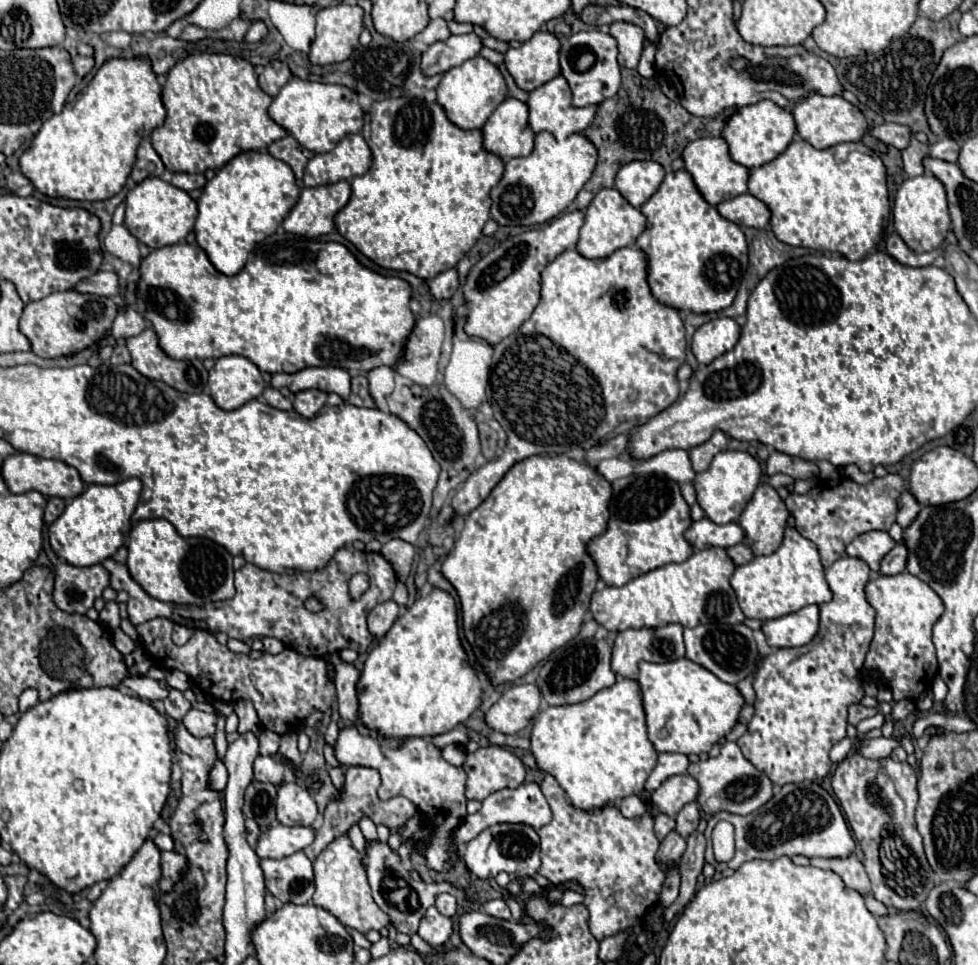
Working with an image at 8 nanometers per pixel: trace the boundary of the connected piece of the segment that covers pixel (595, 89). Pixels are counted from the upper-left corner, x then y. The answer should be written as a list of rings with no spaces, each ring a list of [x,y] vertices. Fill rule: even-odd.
[[[596,29],[580,31],[562,41],[562,49],[560,49],[562,73],[560,75],[568,81],[572,89],[572,107],[598,105],[616,95],[620,87],[620,67],[618,67],[616,55],[618,55],[616,39]]]

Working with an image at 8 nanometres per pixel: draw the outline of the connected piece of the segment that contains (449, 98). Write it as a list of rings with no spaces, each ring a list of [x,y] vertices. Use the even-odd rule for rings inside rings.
[[[476,55],[466,63],[446,71],[436,87],[436,103],[444,107],[446,117],[460,129],[482,129],[490,113],[508,97],[508,87],[498,67]]]

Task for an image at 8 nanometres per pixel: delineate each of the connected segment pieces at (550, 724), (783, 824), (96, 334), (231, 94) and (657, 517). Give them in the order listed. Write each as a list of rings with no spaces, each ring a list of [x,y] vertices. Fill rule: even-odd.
[[[622,679],[612,687],[598,691],[588,701],[576,705],[548,707],[540,711],[532,725],[530,743],[532,743],[532,755],[536,759],[538,769],[546,775],[552,775],[560,783],[560,787],[566,791],[570,803],[576,809],[588,813],[596,809],[604,809],[608,805],[618,805],[618,801],[622,801],[624,797],[640,795],[658,757],[652,743],[646,737],[640,685],[632,679]]]
[[[806,781],[806,783],[790,783],[776,791],[774,799],[766,803],[766,807],[760,807],[758,811],[740,817],[740,815],[730,815],[720,811],[718,815],[712,815],[708,819],[708,827],[704,831],[708,839],[708,849],[706,849],[706,861],[716,869],[722,871],[722,865],[714,861],[712,857],[712,843],[710,843],[710,833],[718,821],[730,821],[736,829],[736,855],[732,861],[726,863],[726,867],[738,869],[742,863],[752,861],[752,859],[778,859],[782,855],[794,857],[794,855],[804,855],[804,857],[822,857],[822,859],[834,859],[834,857],[850,857],[854,855],[856,843],[852,839],[852,833],[840,813],[838,803],[834,797],[824,791],[818,783]]]
[[[56,291],[46,299],[28,303],[24,307],[24,319],[20,319],[20,329],[24,323],[24,335],[32,343],[32,351],[38,357],[70,357],[92,343],[96,343],[114,323],[118,305],[110,297],[84,295],[76,291]]]
[[[196,53],[178,61],[168,73],[162,87],[162,103],[166,109],[166,121],[150,133],[152,147],[160,155],[166,169],[174,173],[204,173],[206,169],[220,169],[238,153],[264,151],[270,143],[286,137],[288,133],[268,117],[268,105],[272,97],[258,85],[254,67],[238,55]]]
[[[630,475],[624,479],[612,481],[612,501],[610,501],[610,521],[602,535],[594,537],[588,543],[588,555],[594,559],[600,579],[610,587],[620,587],[632,581],[634,577],[652,571],[668,563],[686,561],[692,555],[692,547],[684,539],[684,531],[690,527],[690,511],[686,501],[680,495],[678,483],[662,475]]]

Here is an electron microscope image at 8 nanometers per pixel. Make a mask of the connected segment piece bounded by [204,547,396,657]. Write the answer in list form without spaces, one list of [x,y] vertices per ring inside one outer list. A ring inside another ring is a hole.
[[[354,547],[338,549],[324,569],[296,575],[278,575],[246,563],[236,571],[236,595],[228,601],[210,603],[206,607],[204,621],[212,633],[222,631],[228,637],[240,641],[248,641],[252,637],[276,637],[286,647],[302,655],[322,657],[324,653],[342,649],[366,653],[373,641],[366,625],[368,609],[374,609],[378,603],[392,599],[394,587],[396,573],[392,565],[380,553],[358,551]],[[356,573],[366,573],[370,579],[370,587],[358,599],[354,599],[348,591],[348,583]],[[308,595],[318,595],[326,609],[320,613],[306,611],[304,601]]]

